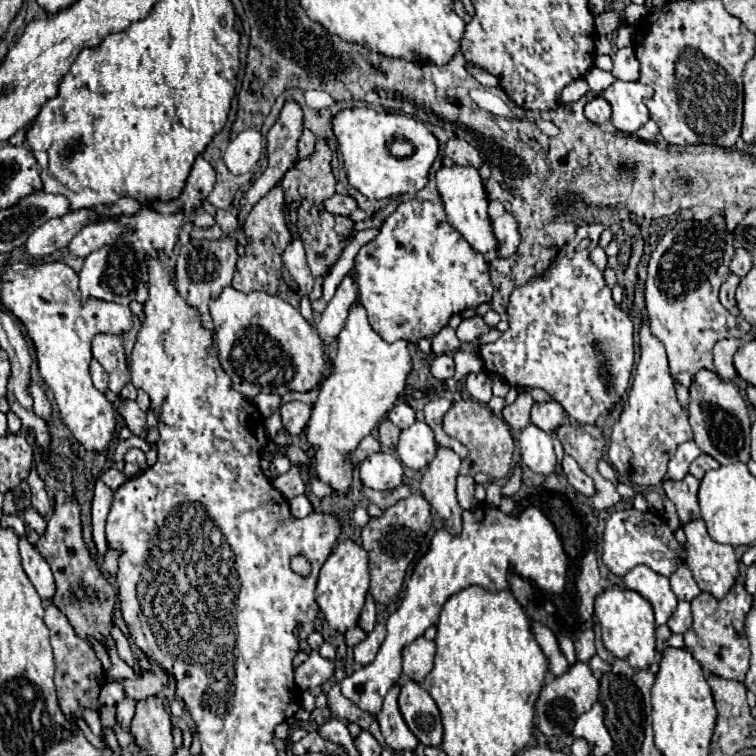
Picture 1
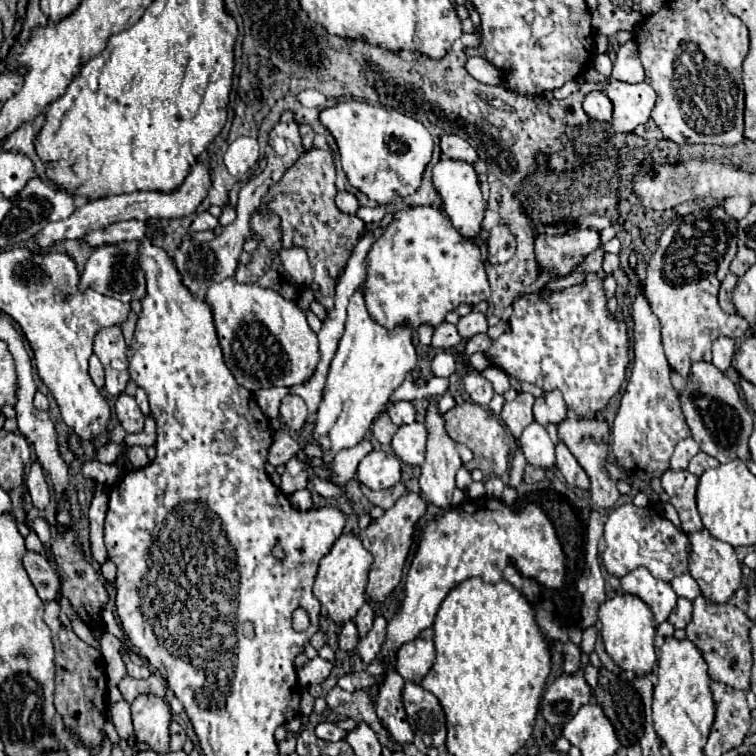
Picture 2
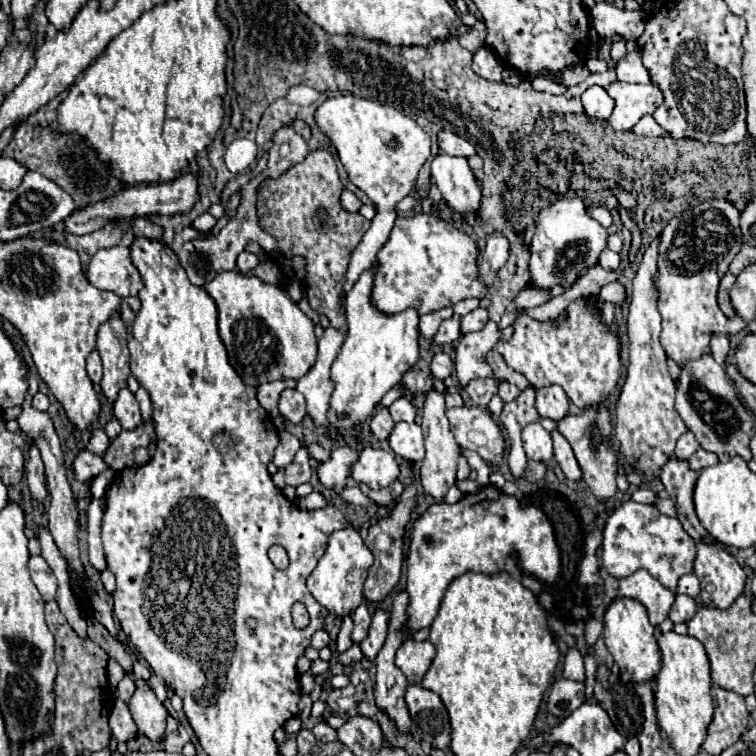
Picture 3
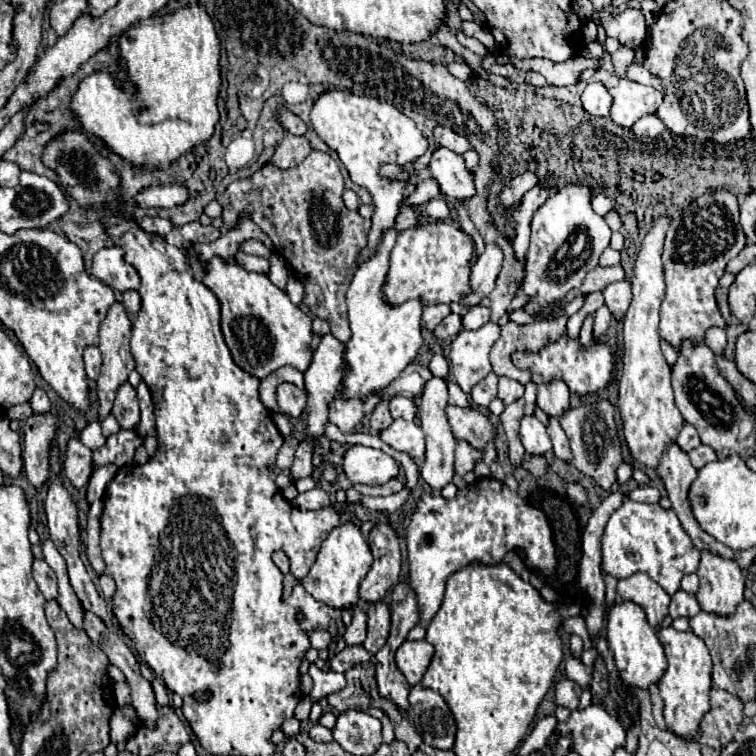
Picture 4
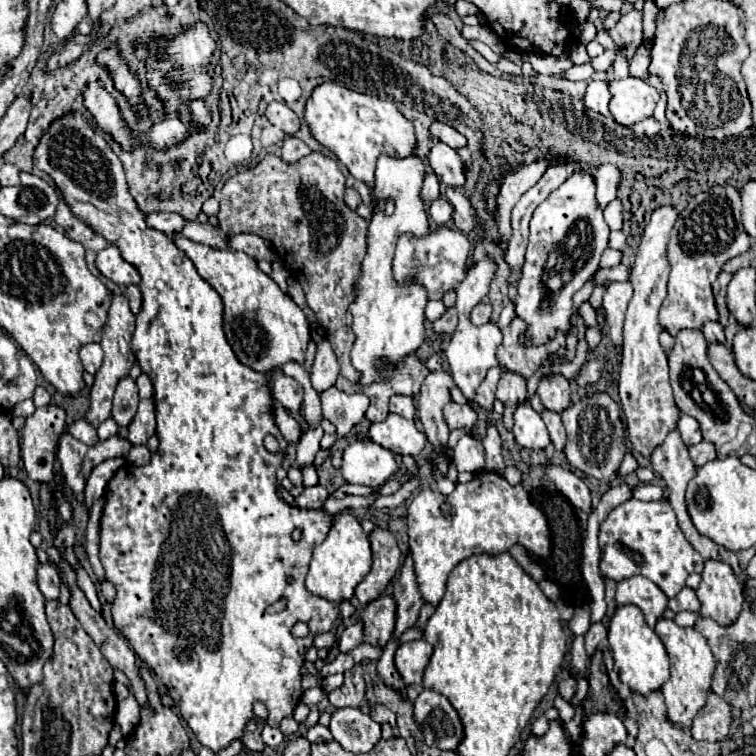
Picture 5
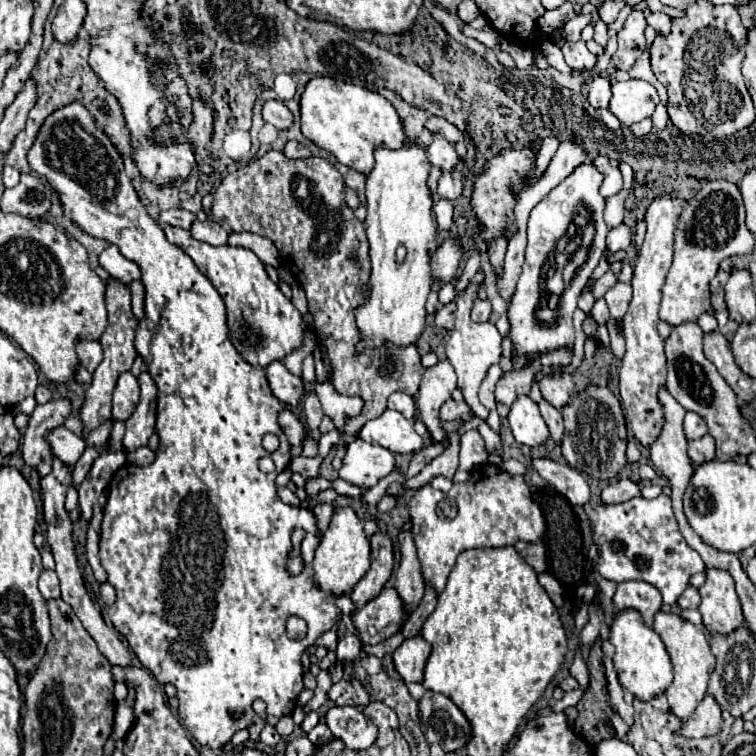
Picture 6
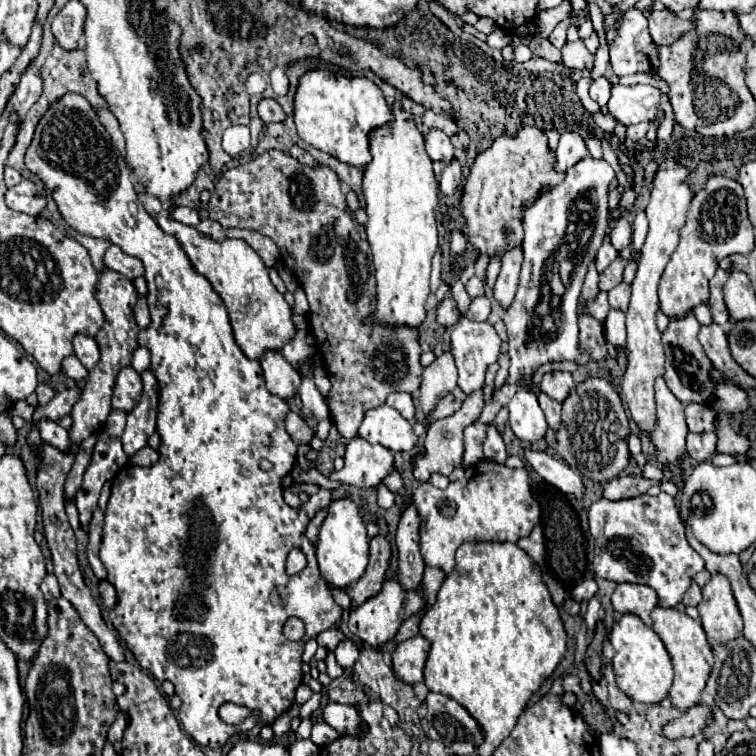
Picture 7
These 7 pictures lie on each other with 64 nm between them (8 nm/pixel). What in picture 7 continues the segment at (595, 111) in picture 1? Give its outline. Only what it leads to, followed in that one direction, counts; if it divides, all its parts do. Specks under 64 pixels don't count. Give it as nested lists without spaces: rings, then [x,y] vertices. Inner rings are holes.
[[[598,78],[598,80],[594,80],[592,82],[592,86],[590,86],[590,98],[594,100],[594,102],[598,102],[600,106],[606,106],[606,102],[608,102],[608,98],[610,98],[610,82],[606,80],[606,78]]]

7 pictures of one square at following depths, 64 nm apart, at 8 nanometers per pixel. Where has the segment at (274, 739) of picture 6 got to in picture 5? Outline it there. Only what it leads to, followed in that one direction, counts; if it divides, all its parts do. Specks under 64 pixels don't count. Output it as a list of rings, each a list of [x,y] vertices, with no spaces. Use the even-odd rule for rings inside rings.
[[[266,726],[266,728],[262,730],[262,740],[264,740],[266,746],[276,748],[276,746],[284,740],[284,736],[282,736],[282,732],[280,732],[278,728],[274,728],[274,726]]]

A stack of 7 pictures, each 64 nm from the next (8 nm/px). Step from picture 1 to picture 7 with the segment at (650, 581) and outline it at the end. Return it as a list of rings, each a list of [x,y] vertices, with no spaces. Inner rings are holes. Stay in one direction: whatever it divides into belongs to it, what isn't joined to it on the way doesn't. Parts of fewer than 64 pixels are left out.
[[[618,584],[612,594],[612,606],[620,614],[636,614],[646,626],[652,626],[650,612],[658,606],[658,596],[642,584]]]

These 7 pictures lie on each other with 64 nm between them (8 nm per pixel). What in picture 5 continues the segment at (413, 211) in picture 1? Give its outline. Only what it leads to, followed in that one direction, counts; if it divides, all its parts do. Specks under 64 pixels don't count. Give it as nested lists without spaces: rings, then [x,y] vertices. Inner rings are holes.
[[[440,226],[436,232],[430,232],[424,238],[414,238],[410,234],[400,236],[398,246],[396,246],[396,256],[394,256],[394,278],[398,282],[404,282],[412,276],[418,278],[418,282],[428,290],[430,300],[442,300],[446,290],[454,290],[460,286],[460,282],[466,276],[466,266],[468,266],[468,254],[470,254],[470,242],[468,238],[448,226]]]

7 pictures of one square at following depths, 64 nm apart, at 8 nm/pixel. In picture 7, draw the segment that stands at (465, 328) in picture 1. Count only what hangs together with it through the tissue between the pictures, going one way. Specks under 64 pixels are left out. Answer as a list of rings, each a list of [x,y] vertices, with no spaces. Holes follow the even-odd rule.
[[[480,296],[480,298],[474,298],[470,308],[466,310],[466,318],[468,320],[474,320],[474,322],[484,322],[490,314],[490,300],[486,296]]]

